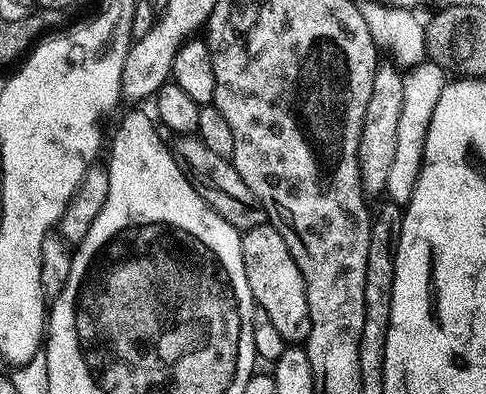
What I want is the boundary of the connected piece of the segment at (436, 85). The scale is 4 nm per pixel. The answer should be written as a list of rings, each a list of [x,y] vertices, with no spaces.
[[[425,59],[423,64],[411,65],[404,72],[404,86],[402,96],[402,115],[398,122],[398,143],[394,153],[394,162],[390,175],[386,177],[384,192],[391,203],[396,206],[407,205],[416,179],[420,173],[420,163],[424,160],[424,142],[426,130],[430,126],[430,114],[434,114],[434,106],[438,106],[438,98],[442,94],[446,83],[444,69],[436,65],[433,60]]]

